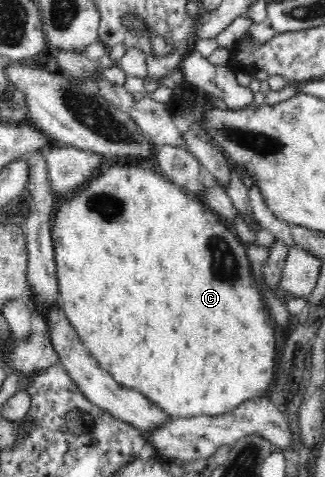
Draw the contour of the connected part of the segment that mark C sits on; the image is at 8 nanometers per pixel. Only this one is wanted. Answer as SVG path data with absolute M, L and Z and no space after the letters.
M130 163L111 165L111 169L107 169L107 171L101 173L99 177L89 179L88 183L85 183L85 187L77 191L75 195L67 198L67 201L63 201L63 203L57 205L57 213L53 213L52 230L50 233L52 233L56 276L59 282L59 297L57 300L59 306L63 308L63 312L65 312L66 318L70 321L70 325L74 327L74 330L78 333L78 338L84 343L89 353L100 363L102 368L105 368L105 371L108 371L109 374L112 375L112 378L116 380L118 384L123 384L125 387L137 390L137 392L143 394L151 404L157 406L157 408L161 408L169 418L223 415L224 413L233 411L238 405L241 405L243 401L247 401L247 399L253 399L253 397L261 398L261 395L269 390L273 379L273 371L275 371L275 335L273 334L275 329L273 328L273 323L271 323L271 317L269 317L269 309L264 301L259 282L252 273L246 246L243 242L239 242L237 234L231 233L231 229L227 229L227 225L221 225L221 223L219 223L219 215L205 205L203 201L200 199L195 201L195 196L189 194L189 192L181 186L171 182L154 168L134 169L134 165Z

